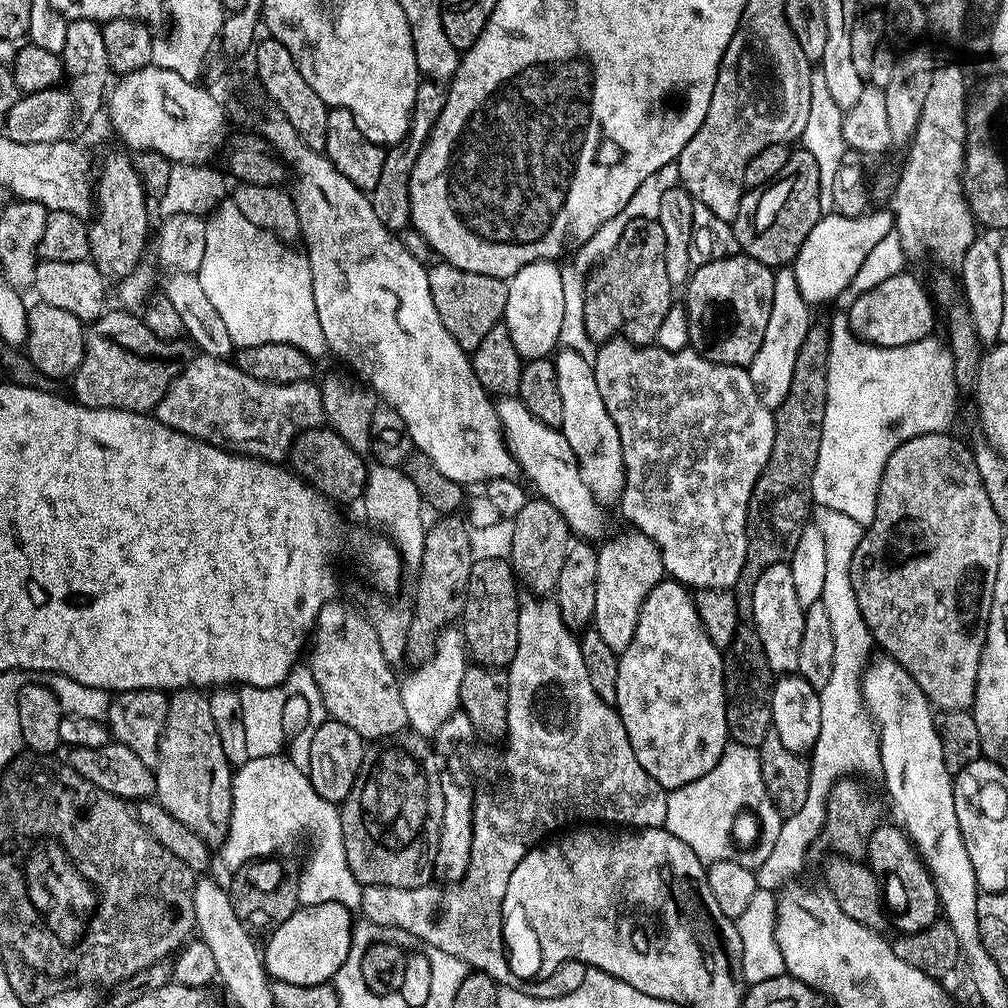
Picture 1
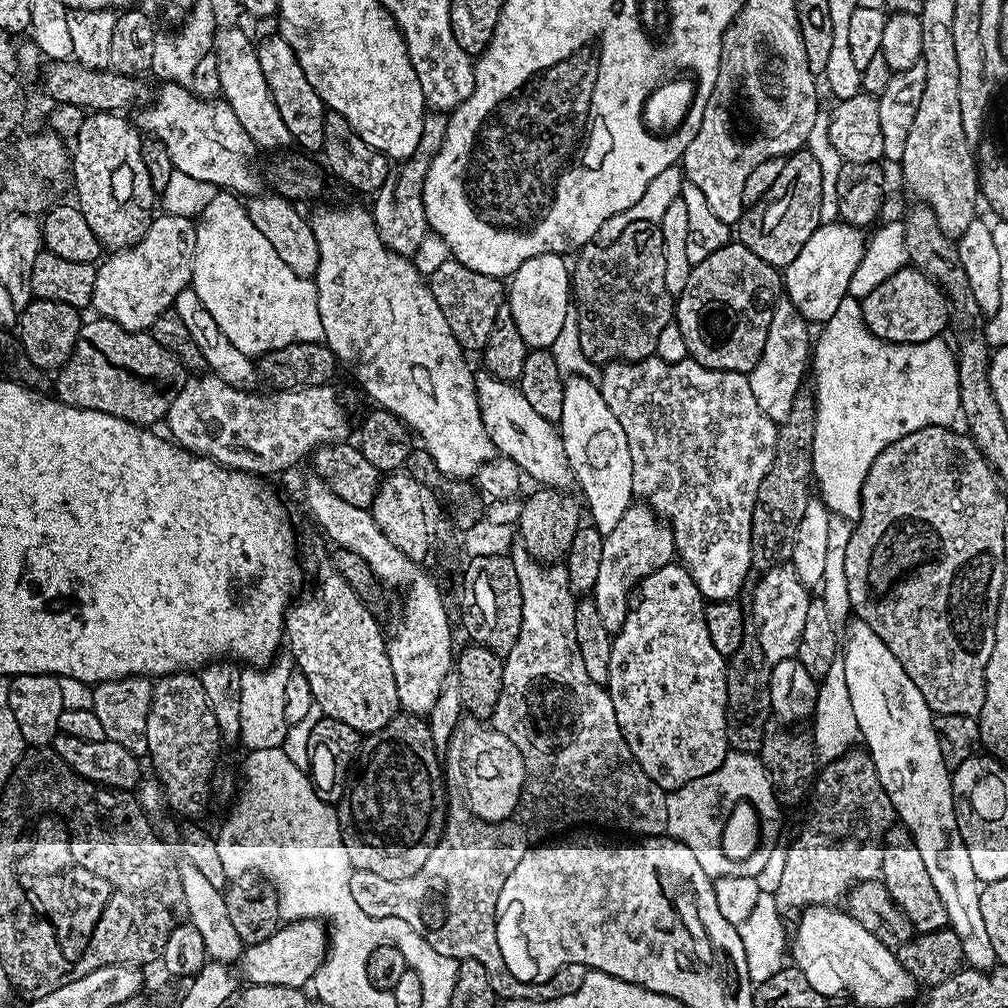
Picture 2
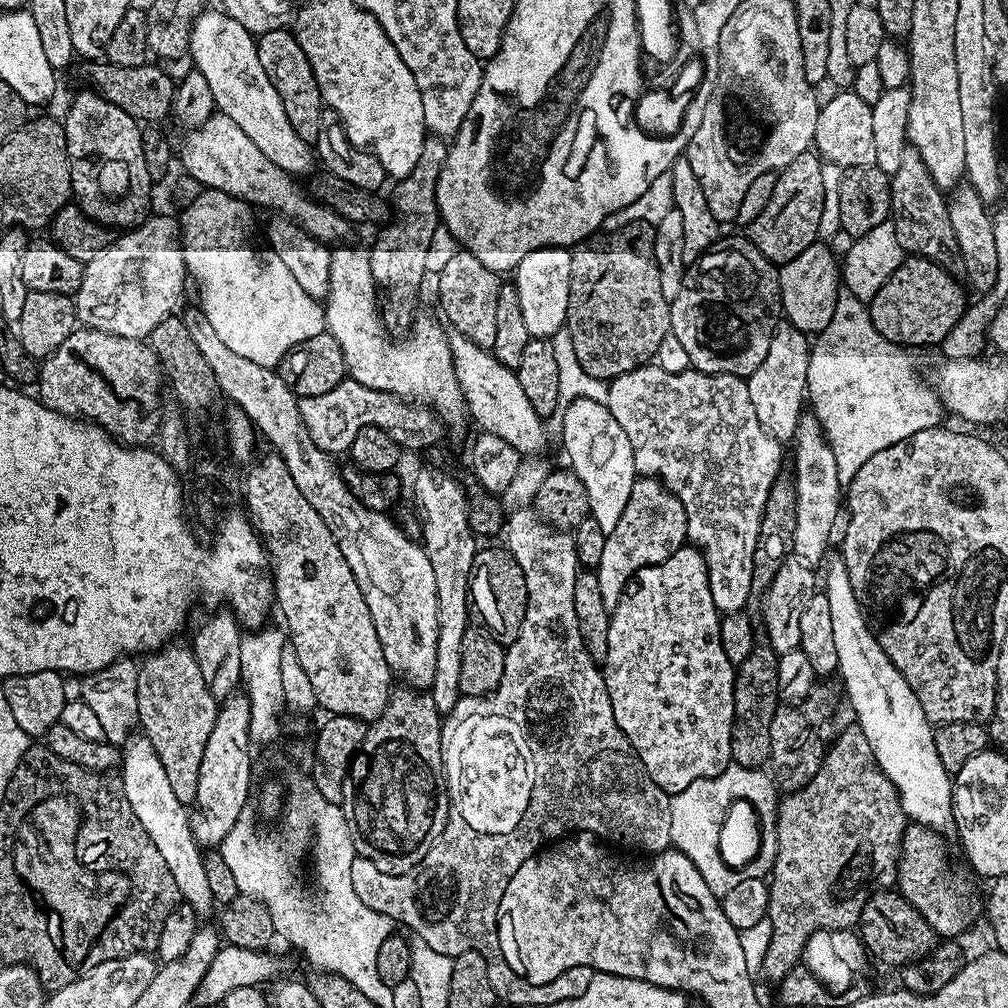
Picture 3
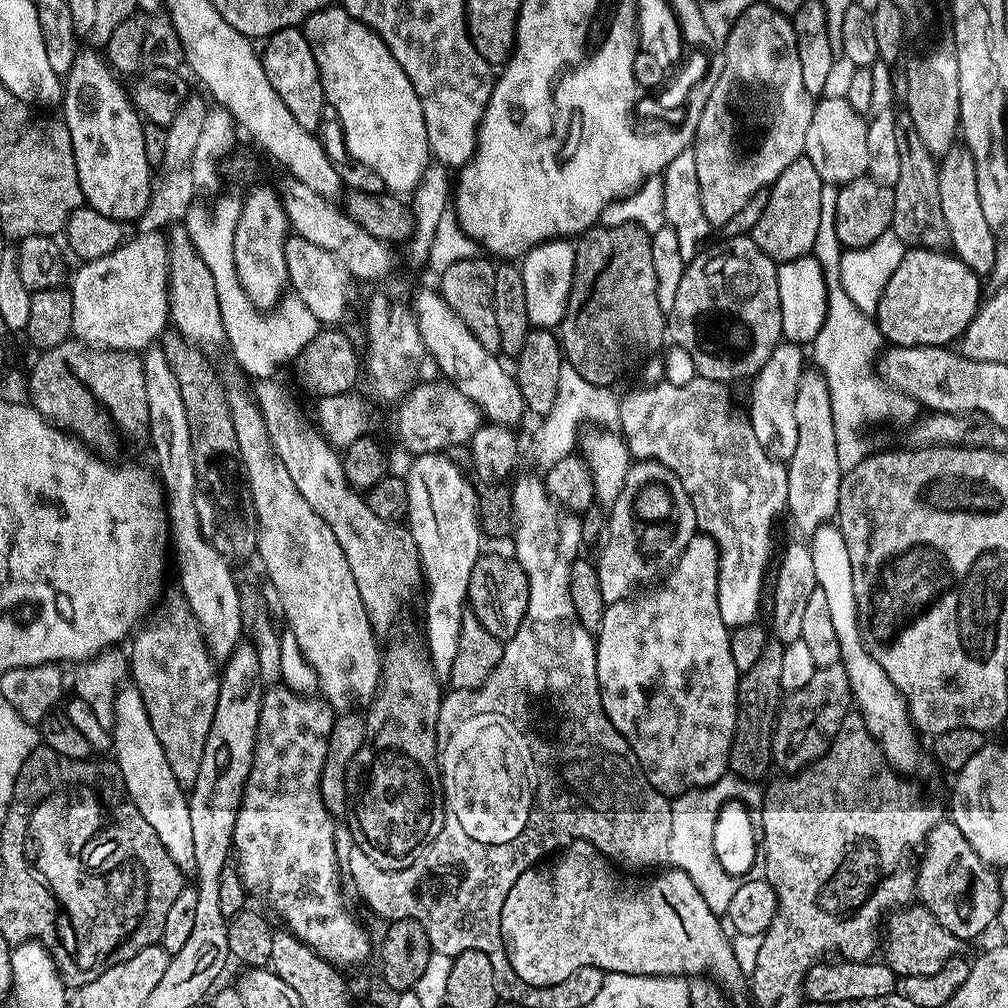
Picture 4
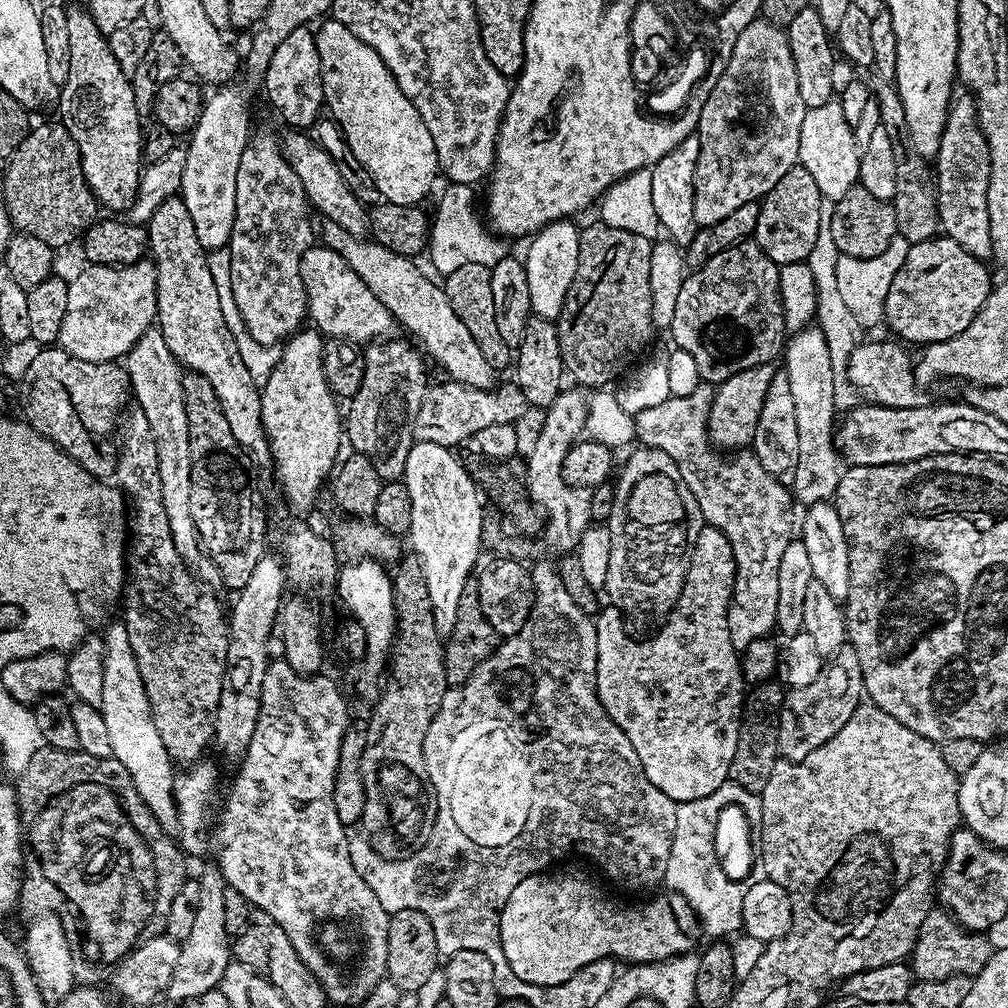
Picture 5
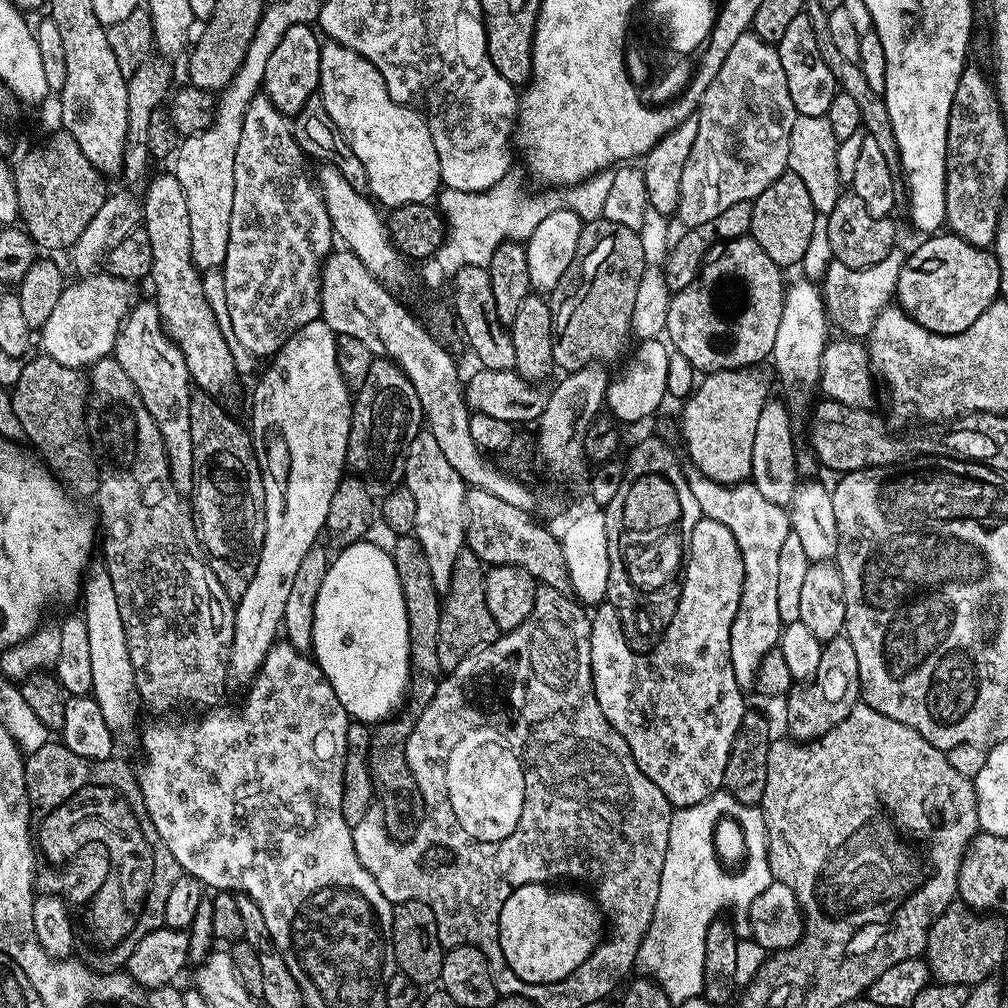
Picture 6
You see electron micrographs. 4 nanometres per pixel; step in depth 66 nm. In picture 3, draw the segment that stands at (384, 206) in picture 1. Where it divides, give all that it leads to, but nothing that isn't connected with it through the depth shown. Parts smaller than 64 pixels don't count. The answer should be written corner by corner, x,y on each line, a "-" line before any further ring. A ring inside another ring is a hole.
425,135
422,155
414,165
414,170
395,181
396,189
390,195
394,216
400,221
379,229
381,232
376,240
376,249
371,249
368,258
372,276
382,289
384,326
392,334
404,334
411,329
414,313
417,311
416,295
420,292
420,283
429,275
426,270
426,254
430,250
430,241
434,238
434,230
442,224
436,201
436,187
448,157
448,150
449,145
441,137

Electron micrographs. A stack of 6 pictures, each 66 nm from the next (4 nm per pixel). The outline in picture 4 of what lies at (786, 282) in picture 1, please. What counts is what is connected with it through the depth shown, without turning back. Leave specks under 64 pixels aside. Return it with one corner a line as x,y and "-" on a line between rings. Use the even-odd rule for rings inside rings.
782,342
770,354
766,366
758,370
758,374
751,377
752,384
752,405
746,412
746,418
752,423
754,438
762,442
769,456
777,462
790,460
794,450
797,449
798,427
794,419
794,402
798,398
798,382
806,371
804,364
806,352
801,345

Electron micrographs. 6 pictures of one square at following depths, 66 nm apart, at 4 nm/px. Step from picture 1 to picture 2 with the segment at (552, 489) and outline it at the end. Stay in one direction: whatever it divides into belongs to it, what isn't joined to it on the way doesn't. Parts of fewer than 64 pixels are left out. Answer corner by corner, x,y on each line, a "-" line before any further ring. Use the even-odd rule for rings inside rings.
491,374
483,375
476,376
476,393
482,422
486,426
486,434
490,434
493,449
499,455
513,460
527,479
529,476
530,479
537,480
537,485
567,489
567,484
571,485
574,479
557,425
546,422
546,418
538,418
538,414
530,407
530,402
522,398
515,383
500,380

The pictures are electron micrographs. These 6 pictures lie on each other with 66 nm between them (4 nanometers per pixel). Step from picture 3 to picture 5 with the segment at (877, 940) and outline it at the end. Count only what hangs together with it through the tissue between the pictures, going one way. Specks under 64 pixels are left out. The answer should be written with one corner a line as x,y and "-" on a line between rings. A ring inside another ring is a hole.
933,907
924,925
920,927
920,936
916,945
912,947
910,967
916,980
941,980
951,976
976,977
990,962
994,951
994,944
988,941
989,937
983,932
968,932
961,928
952,913
943,907

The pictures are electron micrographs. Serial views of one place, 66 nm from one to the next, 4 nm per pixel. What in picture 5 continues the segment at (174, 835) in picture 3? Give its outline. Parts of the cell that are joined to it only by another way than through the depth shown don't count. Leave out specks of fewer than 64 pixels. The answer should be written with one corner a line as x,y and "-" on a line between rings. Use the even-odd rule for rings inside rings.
123,622
103,629
104,669
102,670
102,702
98,705
102,718
106,718
106,735
110,738
112,757
132,775
134,786
142,802
154,814
165,830
177,827
176,795
172,793
174,761
168,757
162,738
158,738
158,726
150,714
150,702
146,698
146,686
142,686
142,674
138,674
138,662
134,650
130,650
128,626

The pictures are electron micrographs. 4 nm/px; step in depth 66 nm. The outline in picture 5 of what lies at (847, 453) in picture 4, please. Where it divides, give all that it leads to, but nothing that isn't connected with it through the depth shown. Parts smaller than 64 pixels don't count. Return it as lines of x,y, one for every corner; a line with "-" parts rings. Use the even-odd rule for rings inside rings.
822,199
822,214
820,215
820,229
818,230
818,242
814,242
814,250
810,250
806,263
813,274
816,287
816,314
815,323
824,331
826,346
830,350
830,362
837,370
847,369
851,352
862,343
862,329
858,318
850,314
842,294
838,291
838,258
841,256
838,246
834,246
834,237
830,234
830,218
834,214
834,203

